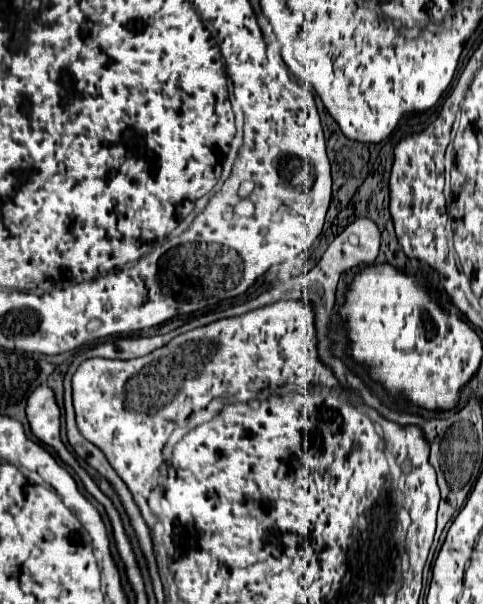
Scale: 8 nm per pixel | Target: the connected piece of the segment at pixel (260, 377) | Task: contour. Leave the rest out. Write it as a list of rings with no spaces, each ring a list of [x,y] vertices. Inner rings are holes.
[[[278,300],[238,318],[216,320],[208,326],[180,334],[154,354],[142,358],[90,358],[80,364],[72,378],[76,426],[86,440],[102,450],[110,466],[134,496],[142,518],[152,528],[156,518],[148,508],[148,494],[156,484],[160,450],[170,432],[188,424],[192,408],[206,406],[212,398],[226,394],[226,390],[240,392],[240,386],[246,386],[252,392],[260,392],[264,386],[278,388],[288,380],[288,376],[302,374],[306,374],[308,380],[308,368],[318,368],[316,374],[324,380],[330,376],[330,366],[320,364],[316,346],[318,338],[312,304],[306,300]],[[128,382],[130,406],[126,404]],[[164,386],[172,390],[166,396],[160,392],[158,398],[158,390]]]

